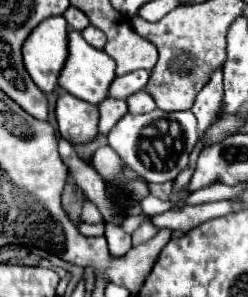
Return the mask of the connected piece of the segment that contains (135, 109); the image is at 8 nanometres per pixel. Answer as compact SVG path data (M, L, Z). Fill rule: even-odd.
M138 91L138 93L130 95L126 99L126 103L128 103L128 113L132 113L132 115L136 115L136 113L148 113L148 111L156 109L154 99L146 91Z

